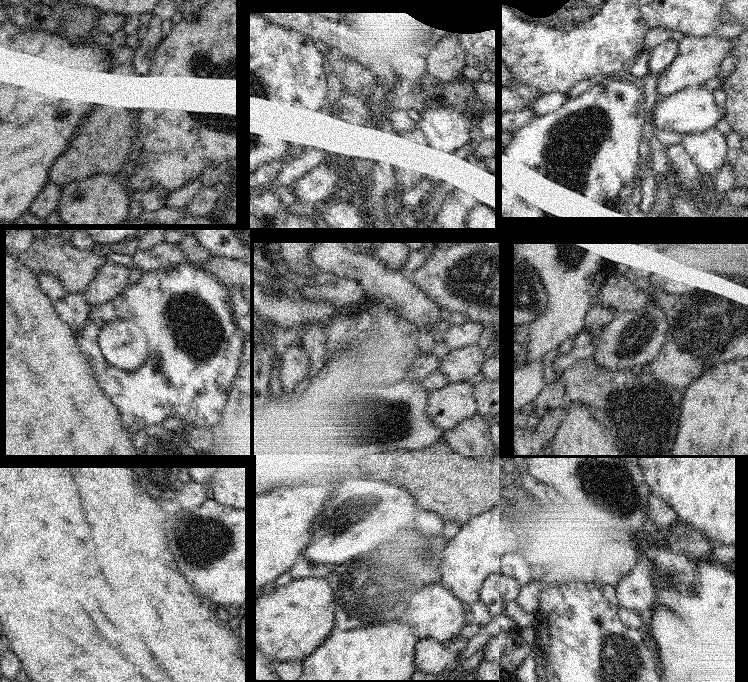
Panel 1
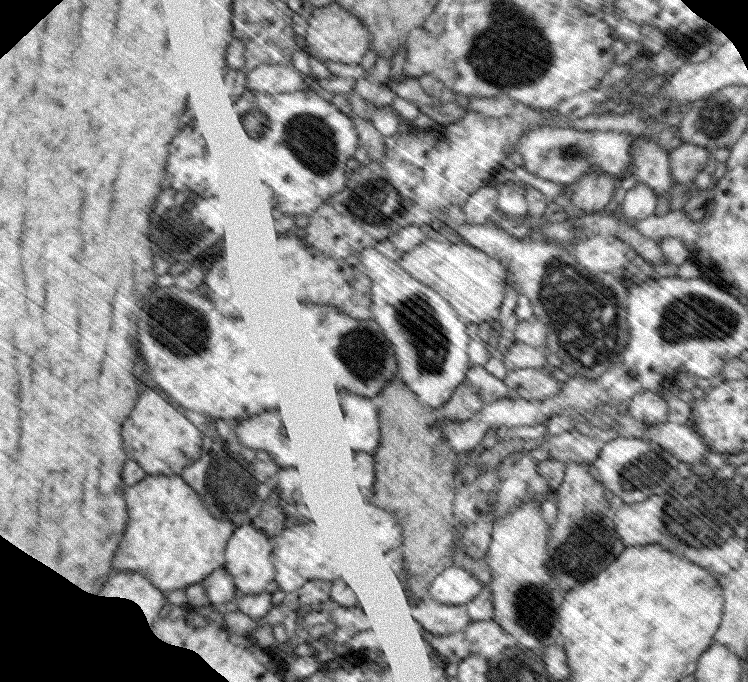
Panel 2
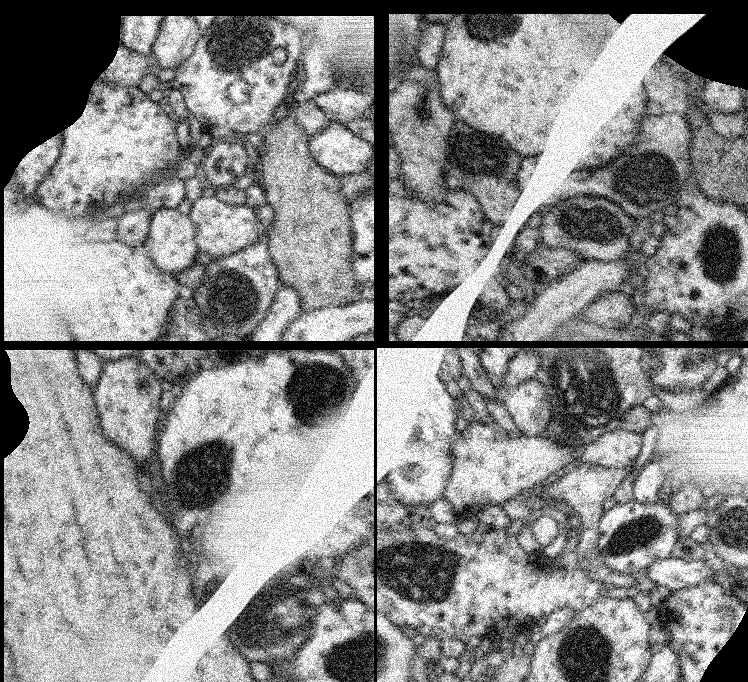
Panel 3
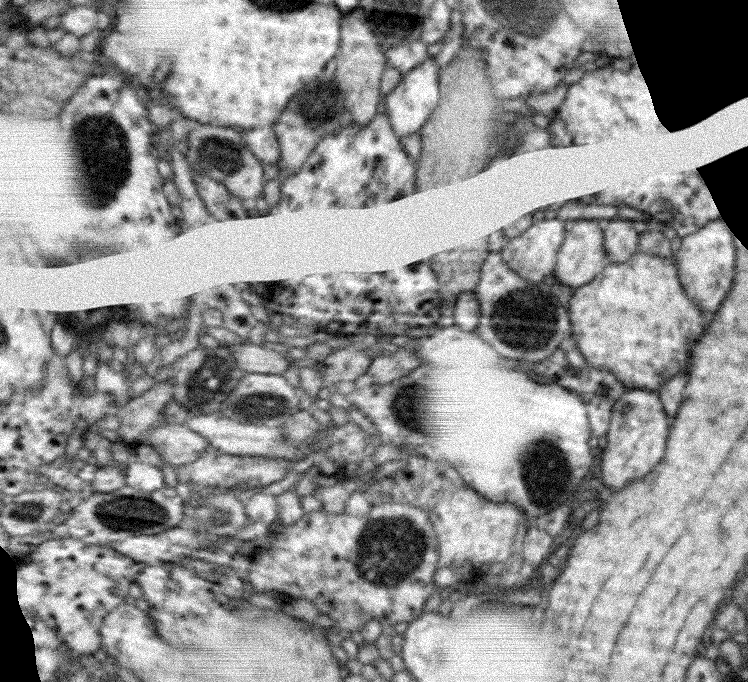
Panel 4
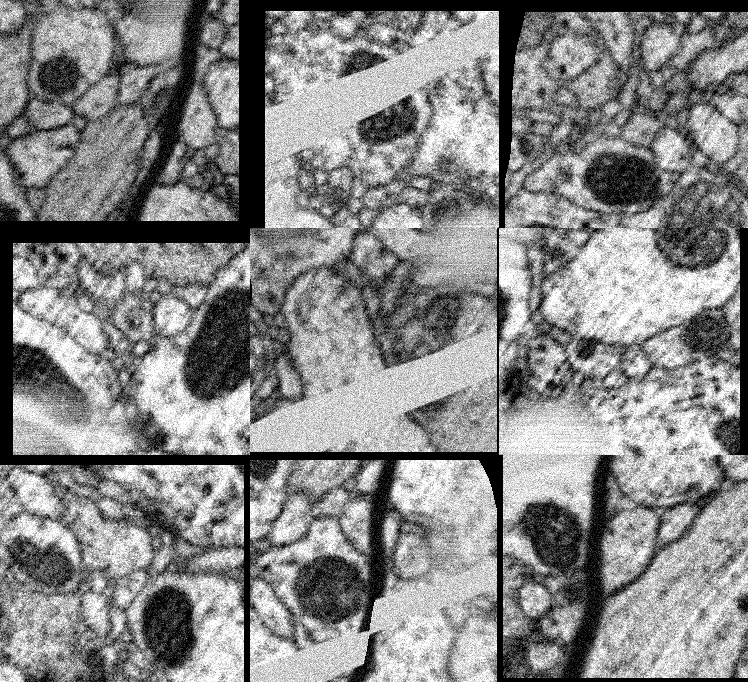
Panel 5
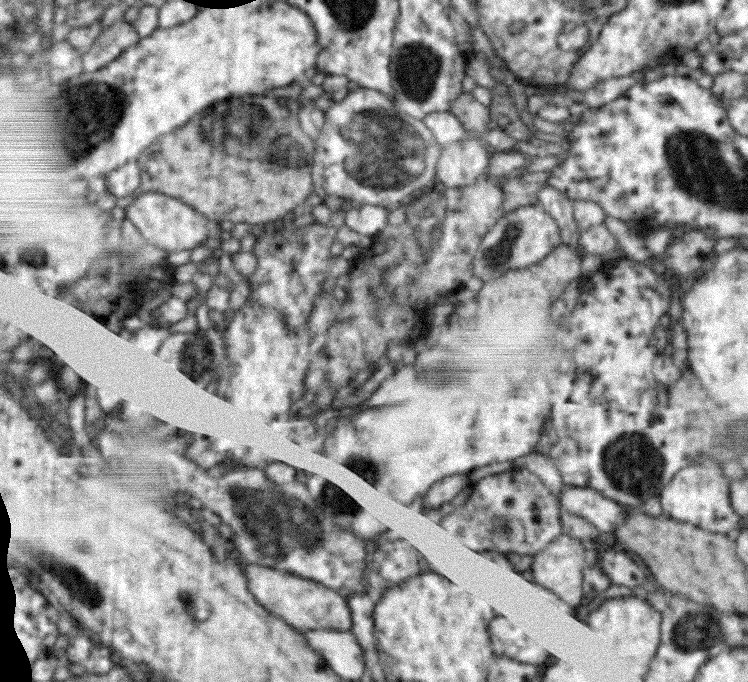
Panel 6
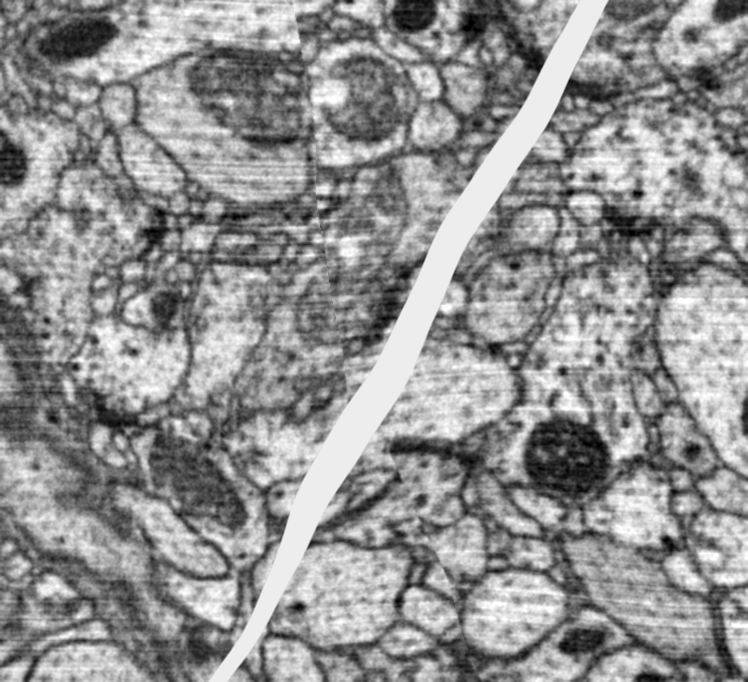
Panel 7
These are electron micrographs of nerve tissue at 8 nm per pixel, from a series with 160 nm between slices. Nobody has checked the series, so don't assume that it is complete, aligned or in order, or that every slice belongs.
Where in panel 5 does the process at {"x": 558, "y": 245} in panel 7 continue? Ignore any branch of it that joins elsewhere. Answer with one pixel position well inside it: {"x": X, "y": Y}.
{"x": 713, "y": 64}

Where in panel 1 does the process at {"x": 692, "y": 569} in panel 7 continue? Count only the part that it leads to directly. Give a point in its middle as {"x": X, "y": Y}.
{"x": 636, "y": 592}

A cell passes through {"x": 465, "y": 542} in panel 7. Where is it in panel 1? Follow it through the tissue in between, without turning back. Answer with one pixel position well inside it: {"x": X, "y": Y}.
{"x": 487, "y": 544}

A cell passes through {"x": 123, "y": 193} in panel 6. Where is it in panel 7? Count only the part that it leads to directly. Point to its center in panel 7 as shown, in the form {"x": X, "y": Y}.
{"x": 119, "y": 103}

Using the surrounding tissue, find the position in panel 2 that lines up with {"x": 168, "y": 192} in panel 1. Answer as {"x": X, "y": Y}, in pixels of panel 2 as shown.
{"x": 393, "y": 65}

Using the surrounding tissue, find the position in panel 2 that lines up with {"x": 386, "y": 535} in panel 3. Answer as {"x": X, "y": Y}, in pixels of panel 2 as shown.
{"x": 363, "y": 251}

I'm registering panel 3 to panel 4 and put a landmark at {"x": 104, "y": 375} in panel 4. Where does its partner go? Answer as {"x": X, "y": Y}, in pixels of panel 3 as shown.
{"x": 698, "y": 377}

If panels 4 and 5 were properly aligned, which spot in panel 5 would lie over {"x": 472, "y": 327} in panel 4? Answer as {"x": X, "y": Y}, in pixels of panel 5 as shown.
{"x": 271, "y": 570}

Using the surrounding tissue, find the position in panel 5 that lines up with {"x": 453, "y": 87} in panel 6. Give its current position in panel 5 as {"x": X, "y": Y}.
{"x": 629, "y": 138}

